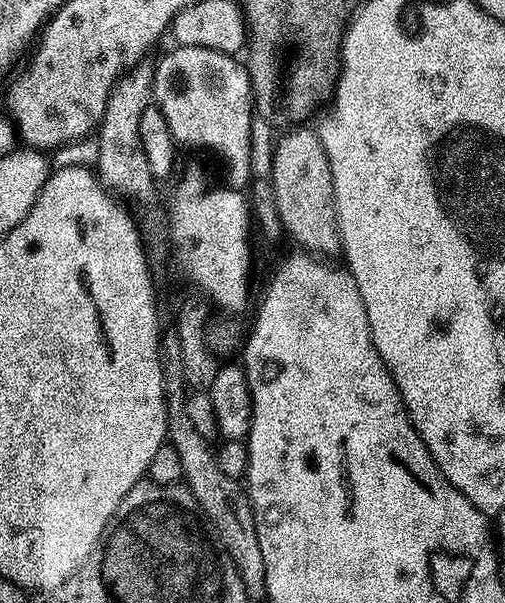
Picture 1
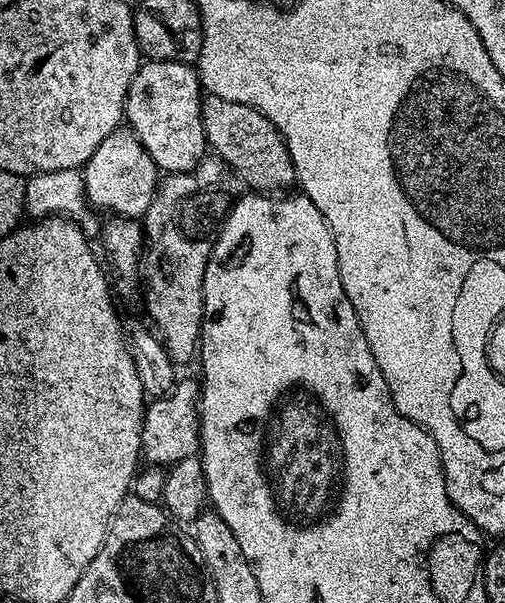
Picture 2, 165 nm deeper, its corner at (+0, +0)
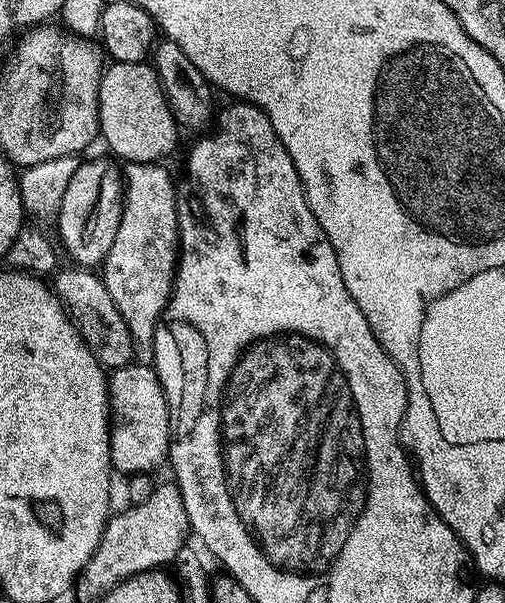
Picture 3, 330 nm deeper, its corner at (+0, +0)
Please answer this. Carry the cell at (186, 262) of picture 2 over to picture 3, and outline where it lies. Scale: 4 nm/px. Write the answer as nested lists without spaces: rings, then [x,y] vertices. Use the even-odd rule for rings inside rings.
[[[130,163],[122,168],[124,177],[124,204],[122,221],[118,226],[118,234],[114,237],[114,246],[110,246],[110,254],[106,254],[102,265],[102,279],[106,290],[110,290],[110,298],[114,298],[114,306],[118,306],[118,314],[126,320],[126,326],[132,335],[132,345],[136,347],[135,359],[142,364],[152,364],[152,343],[154,330],[168,307],[172,296],[172,283],[176,280],[176,262],[178,259],[178,241],[180,227],[177,225],[178,187],[169,170],[163,163]]]

